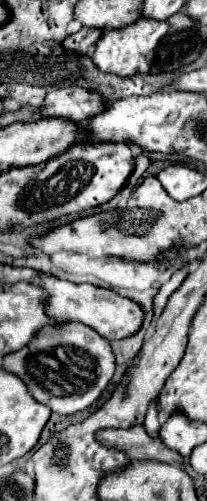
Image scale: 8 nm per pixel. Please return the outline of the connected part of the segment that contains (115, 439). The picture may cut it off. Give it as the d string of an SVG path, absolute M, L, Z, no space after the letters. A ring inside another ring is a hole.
M135 425L129 429L99 429L97 431L97 441L105 447L113 447L123 451L131 461L135 459L155 459L161 463L175 463L181 465L183 457L165 447L161 439L153 439L147 435L143 425Z

